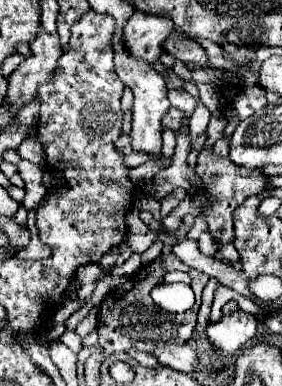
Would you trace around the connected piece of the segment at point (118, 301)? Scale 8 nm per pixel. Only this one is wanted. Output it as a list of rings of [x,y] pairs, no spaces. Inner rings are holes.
[[[159,256],[157,260],[153,260],[151,264],[147,266],[141,266],[135,274],[131,274],[121,286],[113,288],[105,300],[101,302],[99,306],[99,324],[97,324],[97,334],[99,334],[99,344],[103,350],[109,350],[111,354],[113,352],[121,352],[121,350],[141,350],[141,352],[149,352],[153,354],[159,346],[169,346],[169,344],[187,344],[193,336],[193,328],[195,328],[195,322],[197,322],[197,310],[199,310],[199,296],[205,288],[205,284],[209,282],[209,276],[203,274],[203,272],[197,272],[193,268],[189,268],[187,264],[179,262],[177,256]],[[169,270],[183,270],[187,272],[193,282],[193,290],[195,290],[195,296],[197,296],[197,302],[195,306],[189,310],[189,312],[183,312],[183,314],[169,314],[169,312],[163,312],[161,308],[155,306],[155,302],[151,300],[151,290],[153,286],[161,284],[165,272]]]

